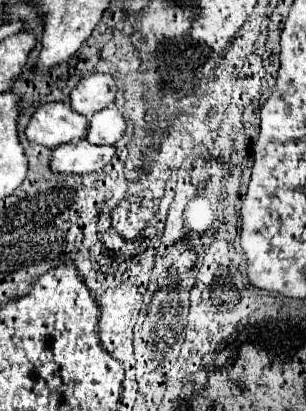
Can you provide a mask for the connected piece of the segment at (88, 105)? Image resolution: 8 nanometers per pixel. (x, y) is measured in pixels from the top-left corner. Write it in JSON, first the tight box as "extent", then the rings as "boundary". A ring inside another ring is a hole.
{"extent":[70,73,116,117],"boundary":[[[90,73],[80,79],[80,83],[70,93],[72,111],[92,117],[92,113],[108,107],[116,95],[116,81],[110,75]]]}

